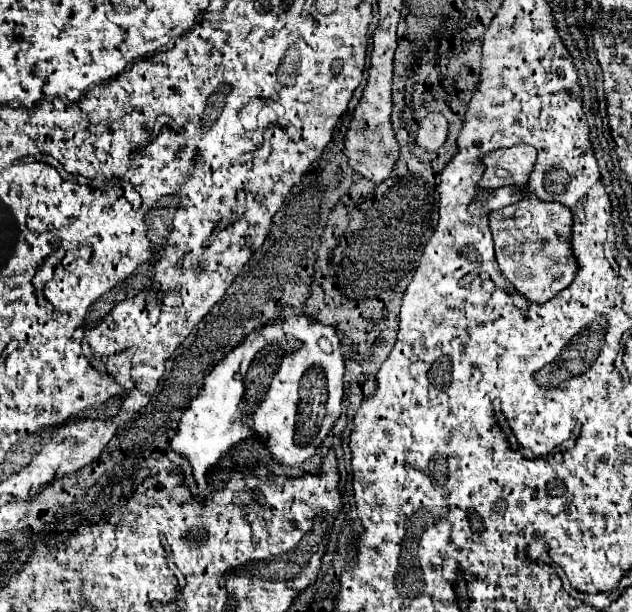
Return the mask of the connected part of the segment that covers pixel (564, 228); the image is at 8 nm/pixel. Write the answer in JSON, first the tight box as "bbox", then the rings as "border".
{"bbox":[488,196,578,304],"border":[[[534,196],[530,198],[524,198],[524,202],[530,202],[530,210],[522,212],[518,210],[516,204],[512,206],[506,206],[502,210],[494,210],[488,214],[488,226],[490,226],[490,232],[492,232],[492,238],[494,240],[495,256],[502,274],[514,284],[514,288],[526,296],[528,300],[536,302],[536,304],[544,304],[548,302],[554,294],[558,294],[560,290],[564,290],[566,286],[570,286],[570,282],[574,280],[574,274],[578,270],[574,258],[572,258],[572,250],[570,250],[570,232],[572,232],[572,212],[558,204],[558,202],[540,202],[536,200]]]}

